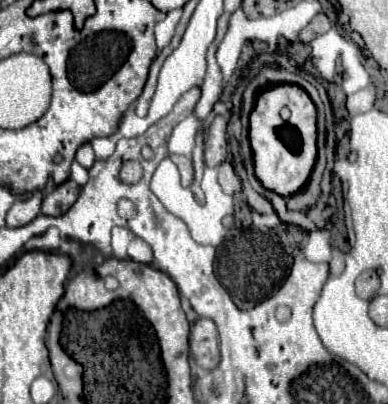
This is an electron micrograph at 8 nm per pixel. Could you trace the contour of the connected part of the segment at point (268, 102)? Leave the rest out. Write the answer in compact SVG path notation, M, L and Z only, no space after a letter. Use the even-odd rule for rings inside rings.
M297 84L265 86L249 114L249 142L253 150L255 176L267 188L281 196L299 192L317 158L317 110L313 100ZM285 108L285 122L283 122Z

